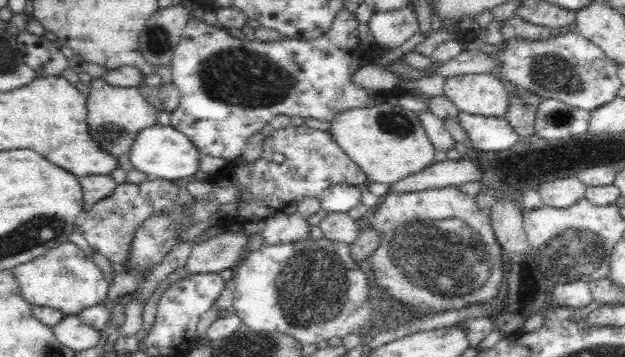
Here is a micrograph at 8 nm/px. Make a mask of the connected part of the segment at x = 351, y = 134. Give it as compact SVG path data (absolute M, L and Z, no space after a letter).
M381 102L379 106L346 109L330 121L329 135L361 168L369 182L395 183L431 165L436 150L416 113Z

